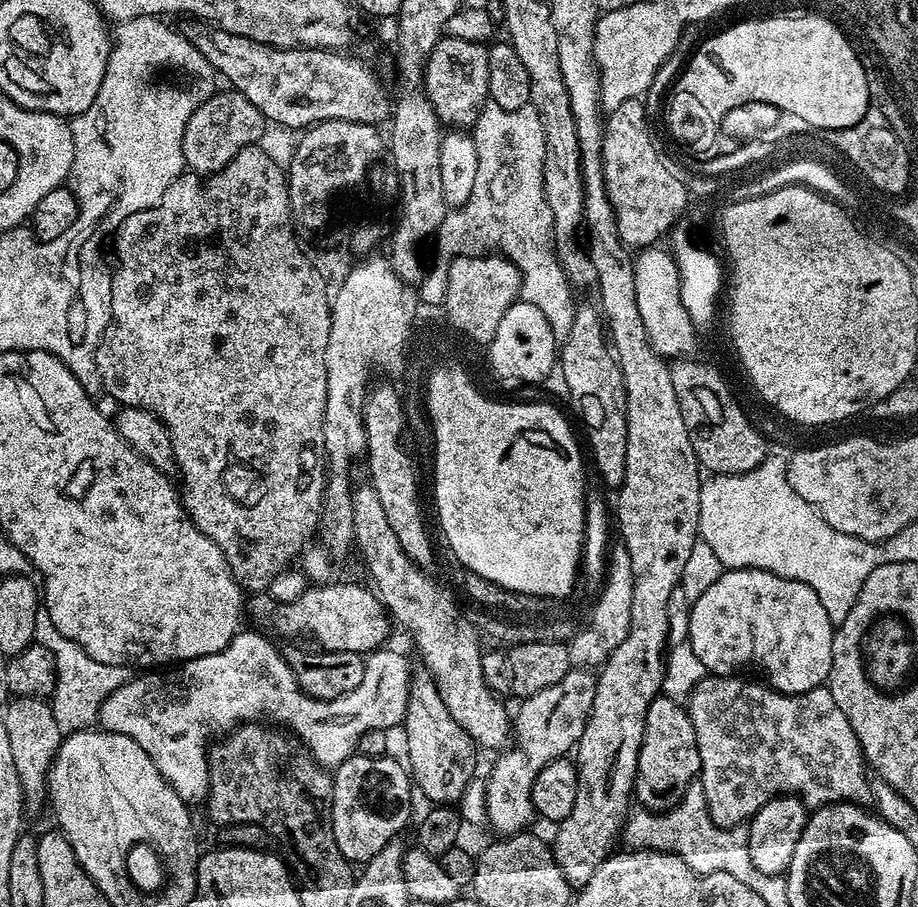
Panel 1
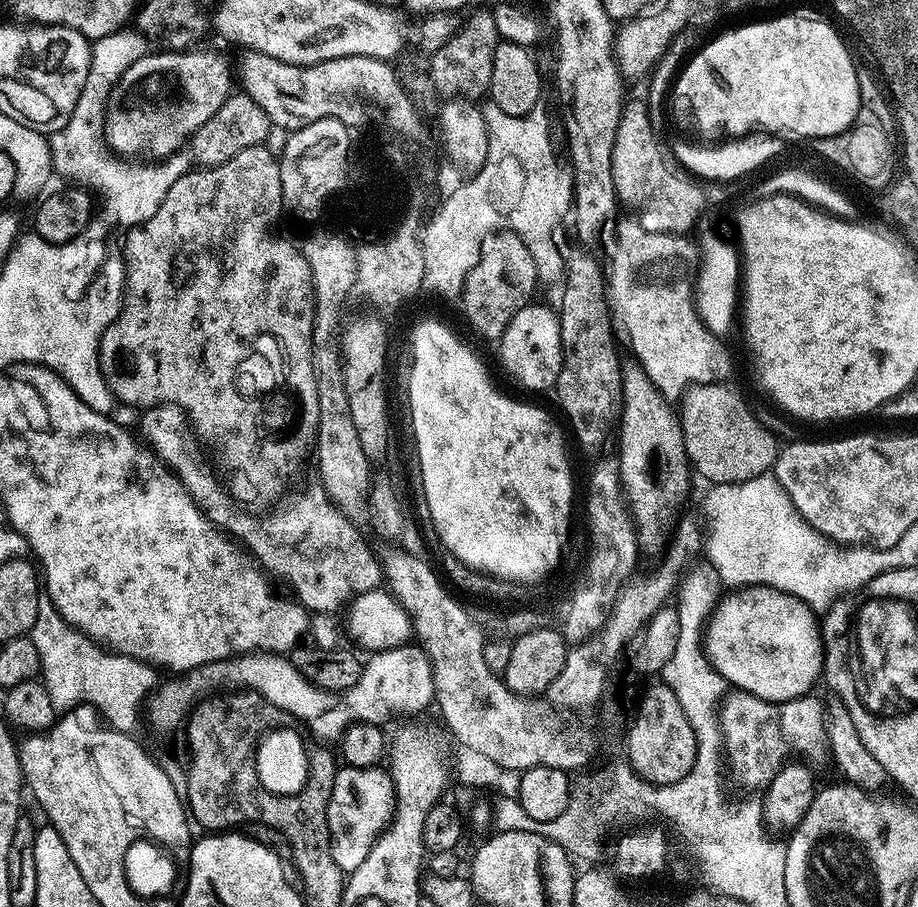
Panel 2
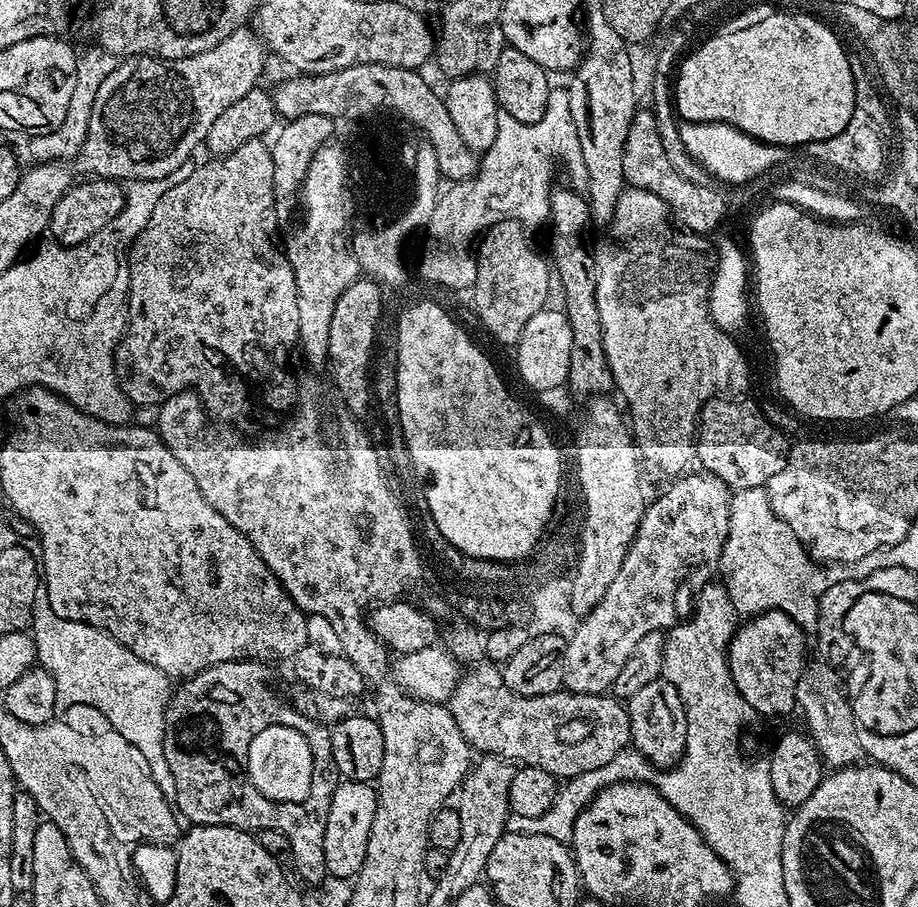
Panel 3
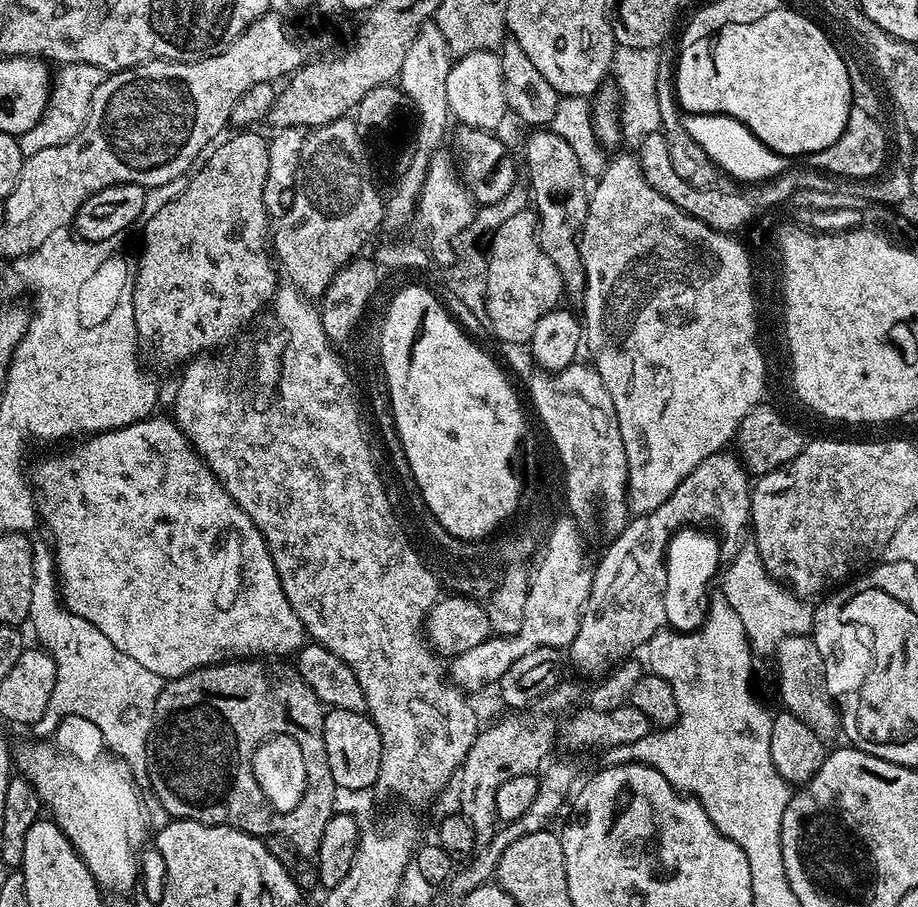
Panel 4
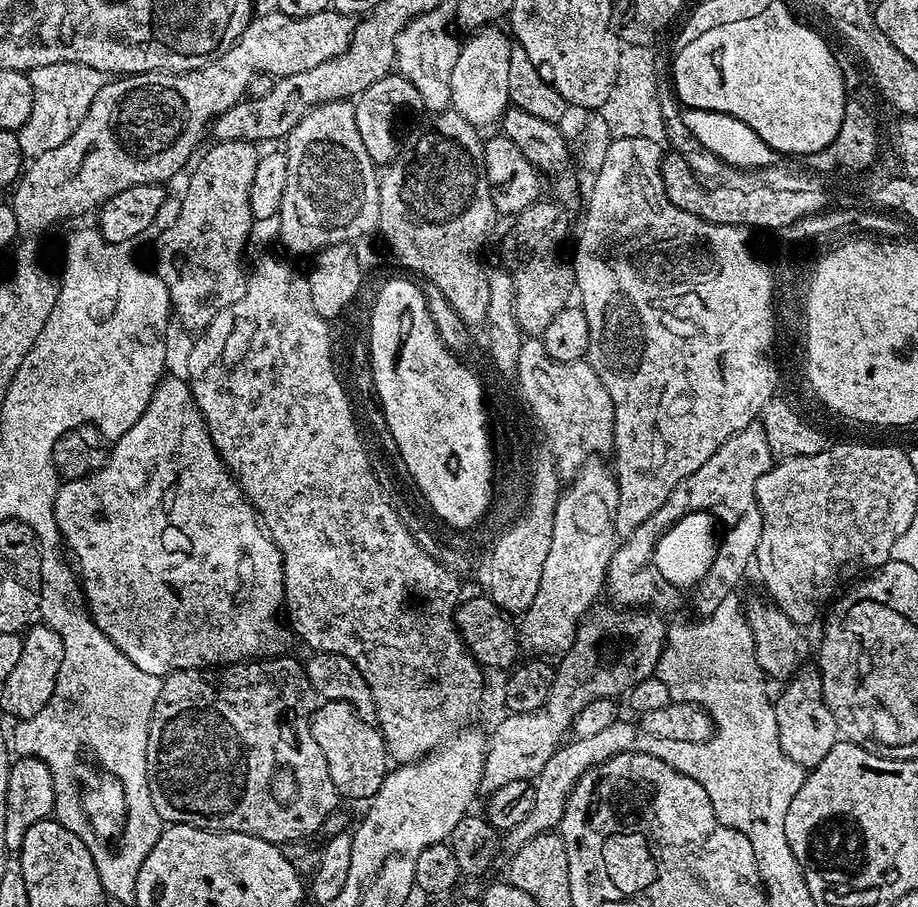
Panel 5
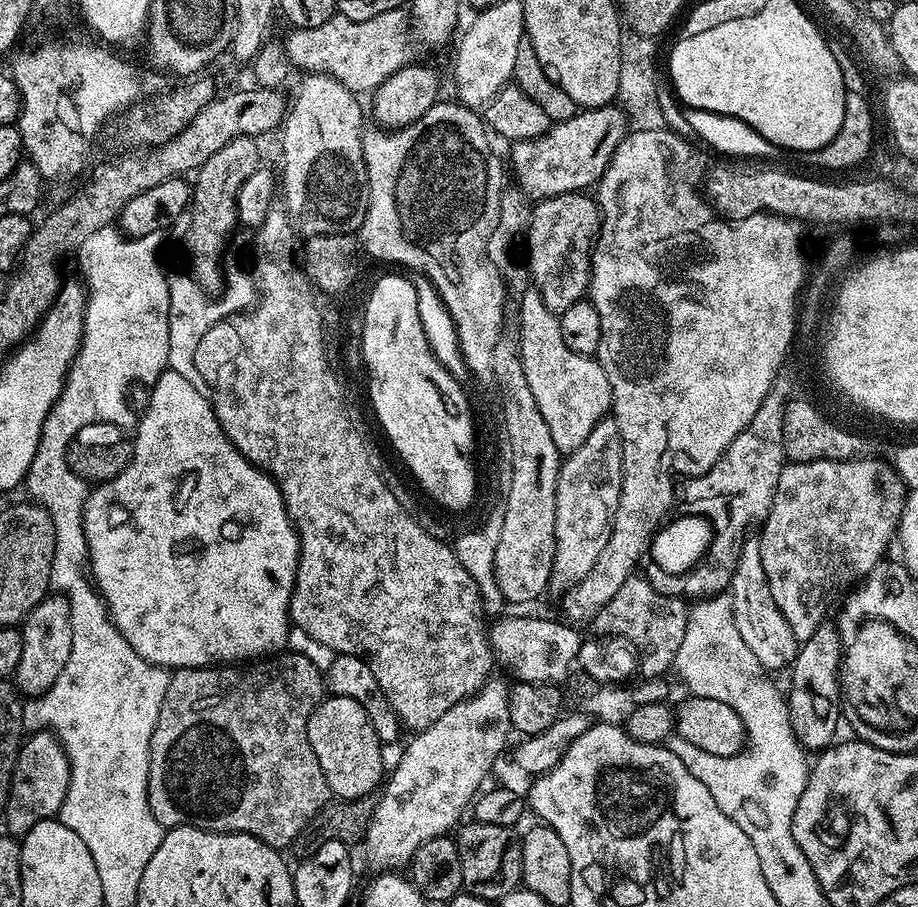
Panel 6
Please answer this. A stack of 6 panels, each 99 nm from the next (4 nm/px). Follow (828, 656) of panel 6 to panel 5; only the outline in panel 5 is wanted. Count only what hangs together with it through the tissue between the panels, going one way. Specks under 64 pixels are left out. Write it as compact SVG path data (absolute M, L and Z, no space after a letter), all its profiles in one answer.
M801 667L800 671L781 687L785 688L781 690L780 697L775 697L774 718L778 722L778 742L782 746L782 754L786 754L790 762L798 762L798 766L811 770L818 766L818 762L822 762L822 758L826 758L826 754L830 754L830 750L838 742L838 717L824 701L824 687L820 685L819 671L815 667L808 667Z

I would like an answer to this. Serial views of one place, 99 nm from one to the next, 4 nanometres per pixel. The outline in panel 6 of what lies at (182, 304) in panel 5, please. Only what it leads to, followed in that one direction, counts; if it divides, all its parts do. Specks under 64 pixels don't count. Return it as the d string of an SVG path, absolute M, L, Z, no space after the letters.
M239 136L234 138L218 154L214 154L205 164L195 173L194 187L192 188L192 199L190 201L190 216L192 221L188 224L188 233L184 236L184 244L188 247L188 252L192 255L192 269L190 275L205 292L216 294L222 288L222 272L220 276L220 255L224 252L224 239L232 232L232 227L237 227L238 217L236 215L236 199L240 193L242 182L254 174L254 170L261 167L260 148L255 139L251 136Z

